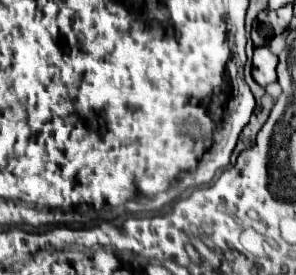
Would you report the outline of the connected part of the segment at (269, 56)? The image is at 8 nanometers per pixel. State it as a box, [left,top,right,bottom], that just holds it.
[252,47,278,87]

